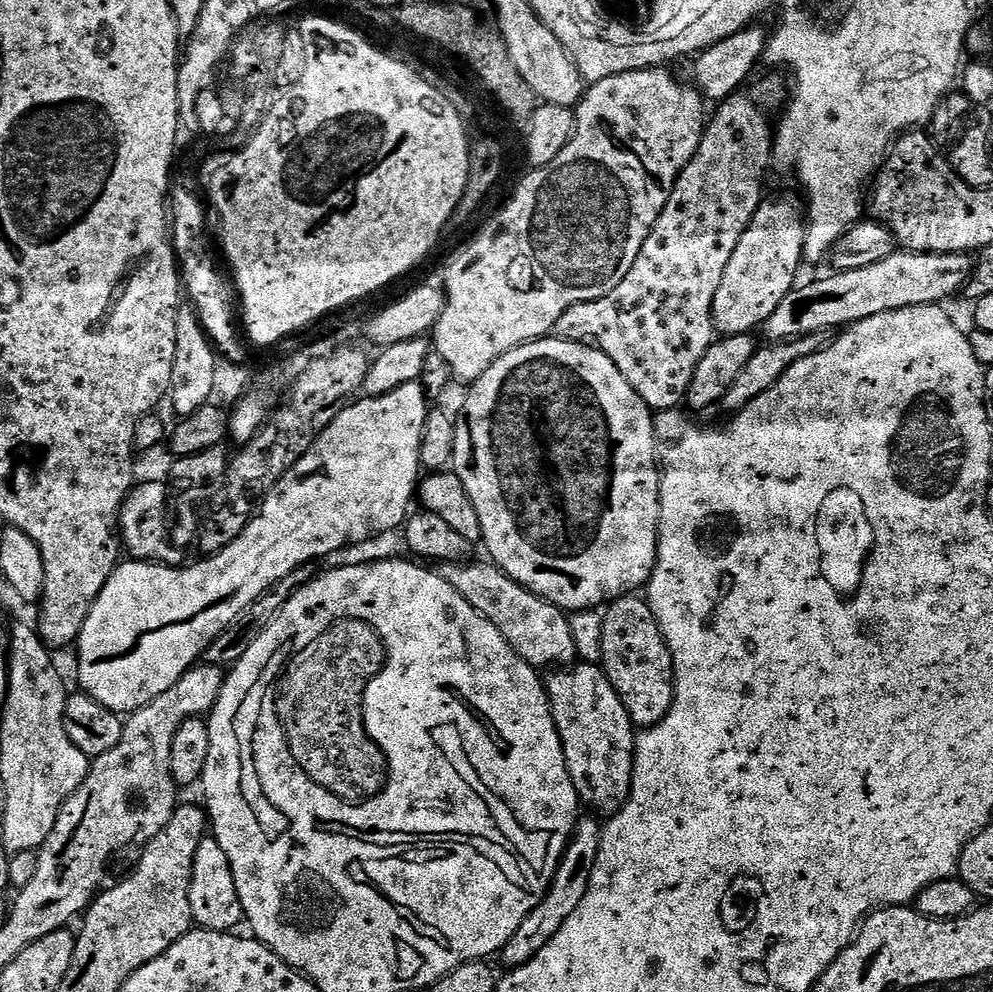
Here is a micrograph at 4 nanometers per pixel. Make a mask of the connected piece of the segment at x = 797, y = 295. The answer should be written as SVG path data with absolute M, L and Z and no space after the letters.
M897 250L886 262L878 262L874 266L866 266L862 270L833 271L832 276L824 276L821 280L812 280L809 284L801 283L792 289L782 302L778 302L778 310L770 314L770 318L762 325L762 332L772 342L796 340L799 336L815 336L831 333L831 328L843 330L857 324L859 320L874 318L874 314L886 314L903 308L913 308L923 304L943 305L952 295L959 293L972 276L974 260L971 255L951 252L939 256L937 252L905 252Z

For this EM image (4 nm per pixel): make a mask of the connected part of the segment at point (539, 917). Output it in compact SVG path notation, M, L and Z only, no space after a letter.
M581 819L577 823L572 839L568 842L568 849L565 850L564 857L556 867L556 876L552 880L552 885L548 887L544 900L525 918L522 926L514 930L514 938L510 938L510 942L506 942L506 946L498 954L498 960L505 964L505 969L511 970L530 962L530 958L534 958L534 954L538 954L538 950L542 950L546 942L550 942L550 938L558 934L558 930L562 930L568 915L576 909L578 902L582 902L588 889L590 874L594 870L594 862L598 858L602 831L601 825L599 823L596 825L597 821L592 820Z

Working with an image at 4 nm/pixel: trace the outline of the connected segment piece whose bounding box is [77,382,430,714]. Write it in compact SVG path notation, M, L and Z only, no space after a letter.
M419 382L398 386L398 390L390 390L390 394L381 396L369 396L357 399L340 409L340 413L326 426L323 432L317 436L316 441L309 448L308 452L297 462L295 466L259 501L258 511L243 525L242 534L234 542L230 542L222 551L216 555L209 555L201 559L201 564L189 563L187 566L179 568L165 568L163 564L149 564L147 562L127 562L121 563L112 571L112 576L106 582L102 594L92 604L90 614L80 631L78 641L78 688L83 695L92 696L102 706L106 706L117 714L131 714L139 712L150 702L154 702L170 686L174 686L178 681L184 679L190 666L195 665L203 657L204 652L262 594L266 594L279 580L286 578L294 570L311 565L311 560L320 560L323 556L332 556L335 552L343 550L347 544L364 544L367 540L372 540L375 536L384 536L387 532L392 532L405 523L409 515L408 503L414 500L414 495L418 490L418 481L422 476L420 467L420 443L422 442L422 430L426 426L426 418L430 411L429 397L424 395L424 387Z

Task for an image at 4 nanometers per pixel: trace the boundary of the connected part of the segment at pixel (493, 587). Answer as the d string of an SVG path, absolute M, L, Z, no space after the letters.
M491 562L472 564L439 565L440 577L455 595L466 598L482 618L498 626L498 634L516 653L537 670L555 669L568 666L577 659L576 636L572 633L572 624L563 608L535 596L528 588L523 588L517 580L512 580Z

